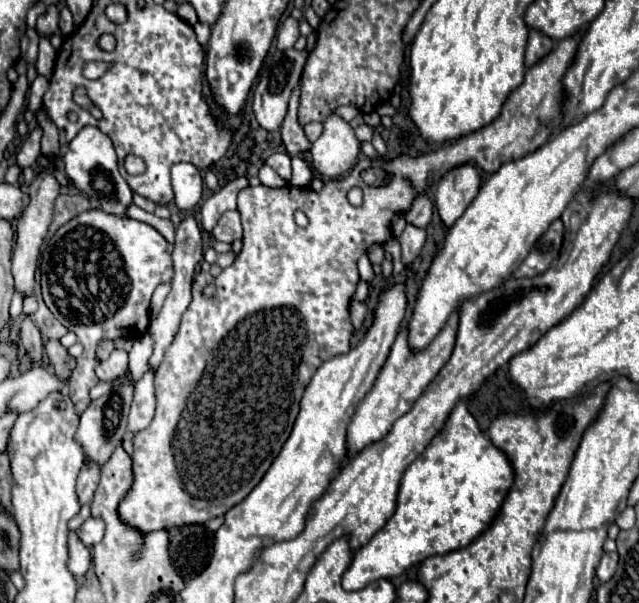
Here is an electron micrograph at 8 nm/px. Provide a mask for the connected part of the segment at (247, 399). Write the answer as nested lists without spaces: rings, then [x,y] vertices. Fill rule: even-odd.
[[[577,32],[565,40],[559,40],[555,48],[543,60],[539,60],[539,64],[527,70],[523,84],[509,94],[501,114],[491,124],[469,136],[463,136],[455,144],[437,148],[417,158],[361,158],[349,176],[327,180],[321,192],[315,192],[307,186],[249,186],[239,192],[237,210],[245,230],[243,250],[217,278],[207,272],[195,276],[193,300],[181,318],[173,344],[165,352],[165,360],[155,372],[155,418],[145,430],[133,436],[131,458],[135,480],[129,494],[119,504],[119,516],[125,524],[135,526],[141,532],[183,524],[203,524],[231,510],[261,482],[291,434],[299,412],[301,394],[311,376],[325,360],[349,350],[349,338],[353,332],[349,320],[349,300],[359,280],[357,258],[367,254],[371,244],[387,242],[391,238],[391,216],[397,212],[407,212],[415,194],[423,192],[447,170],[473,162],[485,172],[497,172],[501,164],[535,152],[551,136],[555,136],[563,126],[563,76],[575,60],[581,38],[583,32]],[[353,186],[363,190],[363,204],[359,208],[353,208],[347,200],[347,192]],[[295,210],[305,212],[309,218],[307,228],[299,228],[295,224]],[[209,284],[215,286],[213,296],[203,294],[203,288]]]

